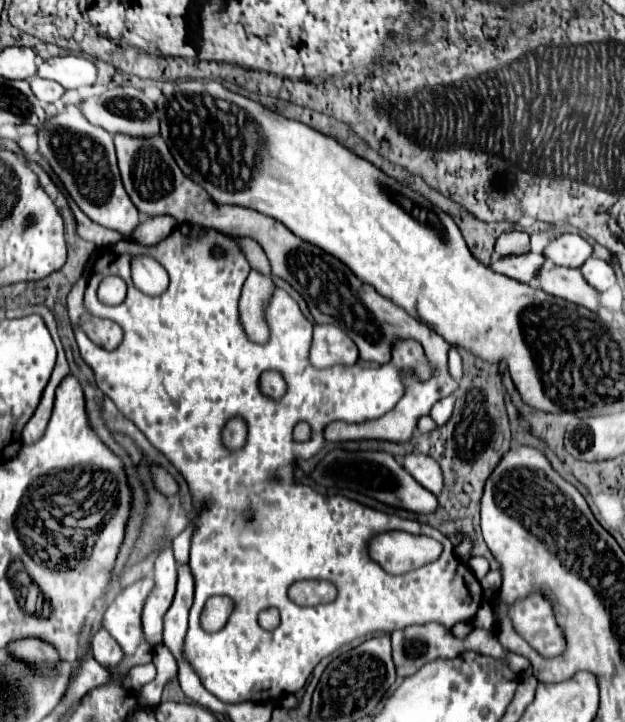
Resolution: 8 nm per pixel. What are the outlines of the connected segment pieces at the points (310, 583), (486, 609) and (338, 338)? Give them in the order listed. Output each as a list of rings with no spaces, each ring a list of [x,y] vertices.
[[[300,580],[290,586],[288,596],[300,606],[316,606],[336,600],[336,586],[328,580]]]
[[[484,602],[482,606],[480,606],[480,610],[476,612],[476,616],[474,616],[474,622],[472,622],[474,626],[480,626],[480,628],[494,628],[494,618],[492,618],[492,606],[490,606],[490,602]]]
[[[314,324],[314,342],[310,348],[310,362],[314,366],[356,364],[358,348],[340,328],[332,324]]]

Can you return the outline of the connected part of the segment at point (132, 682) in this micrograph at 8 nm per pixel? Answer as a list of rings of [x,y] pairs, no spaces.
[[[154,664],[134,666],[132,670],[128,670],[128,672],[122,676],[122,688],[130,690],[130,692],[136,692],[136,690],[140,690],[144,684],[148,684],[150,680],[154,680],[154,676],[156,676]]]

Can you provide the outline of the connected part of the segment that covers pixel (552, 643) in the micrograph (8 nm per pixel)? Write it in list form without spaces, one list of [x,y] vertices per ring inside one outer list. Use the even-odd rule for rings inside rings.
[[[540,590],[528,594],[528,598],[516,600],[508,606],[506,616],[510,618],[514,630],[544,658],[554,658],[564,654],[566,638],[564,630],[558,626],[552,604]]]

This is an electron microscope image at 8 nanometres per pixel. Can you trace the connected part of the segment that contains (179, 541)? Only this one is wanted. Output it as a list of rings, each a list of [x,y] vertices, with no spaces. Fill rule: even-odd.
[[[188,526],[174,542],[172,542],[172,548],[174,548],[174,556],[178,560],[178,564],[186,564],[188,562],[188,550],[190,550],[190,536],[192,536],[192,528]]]

